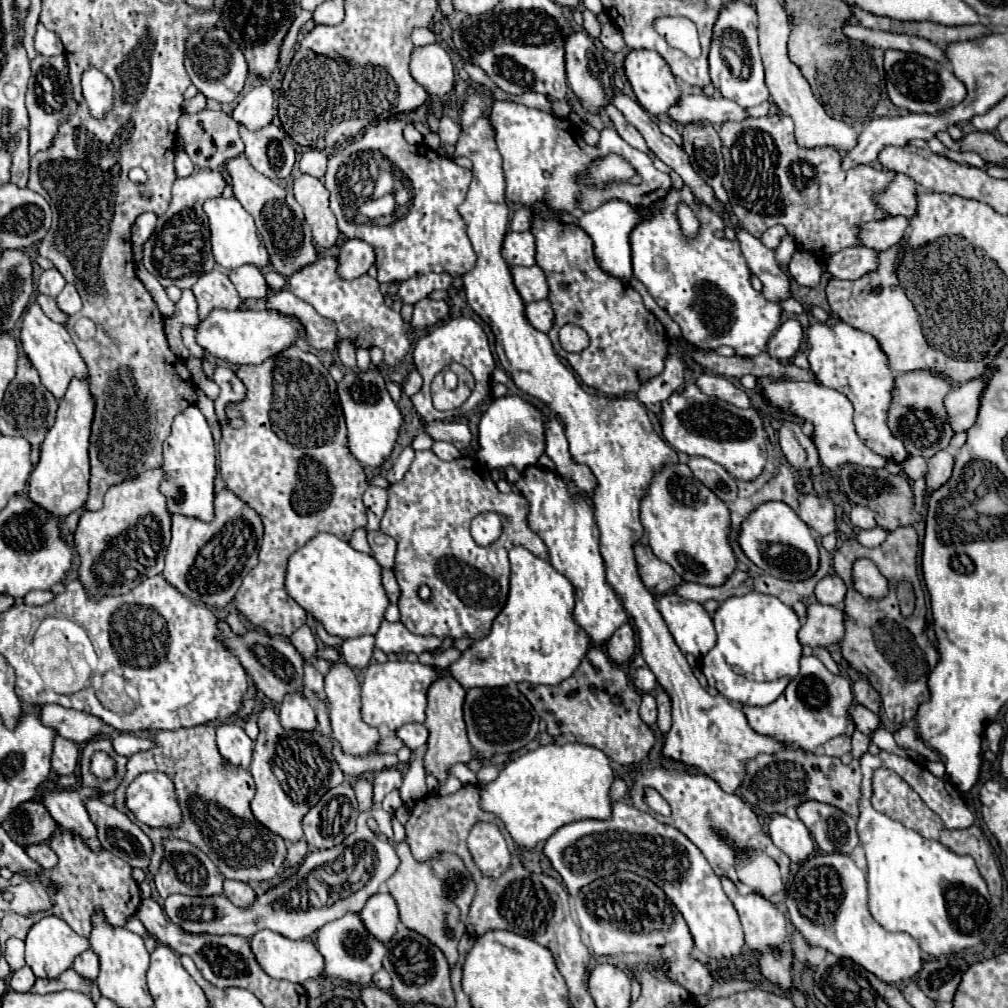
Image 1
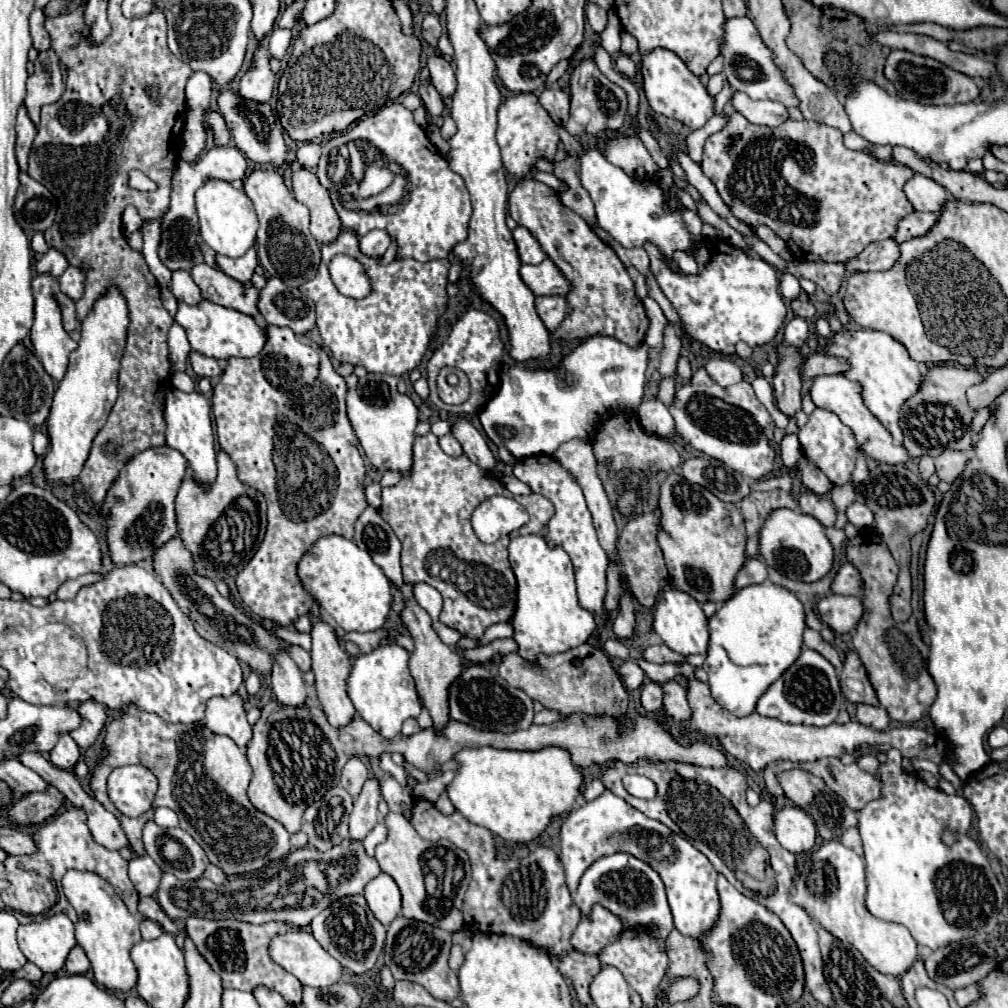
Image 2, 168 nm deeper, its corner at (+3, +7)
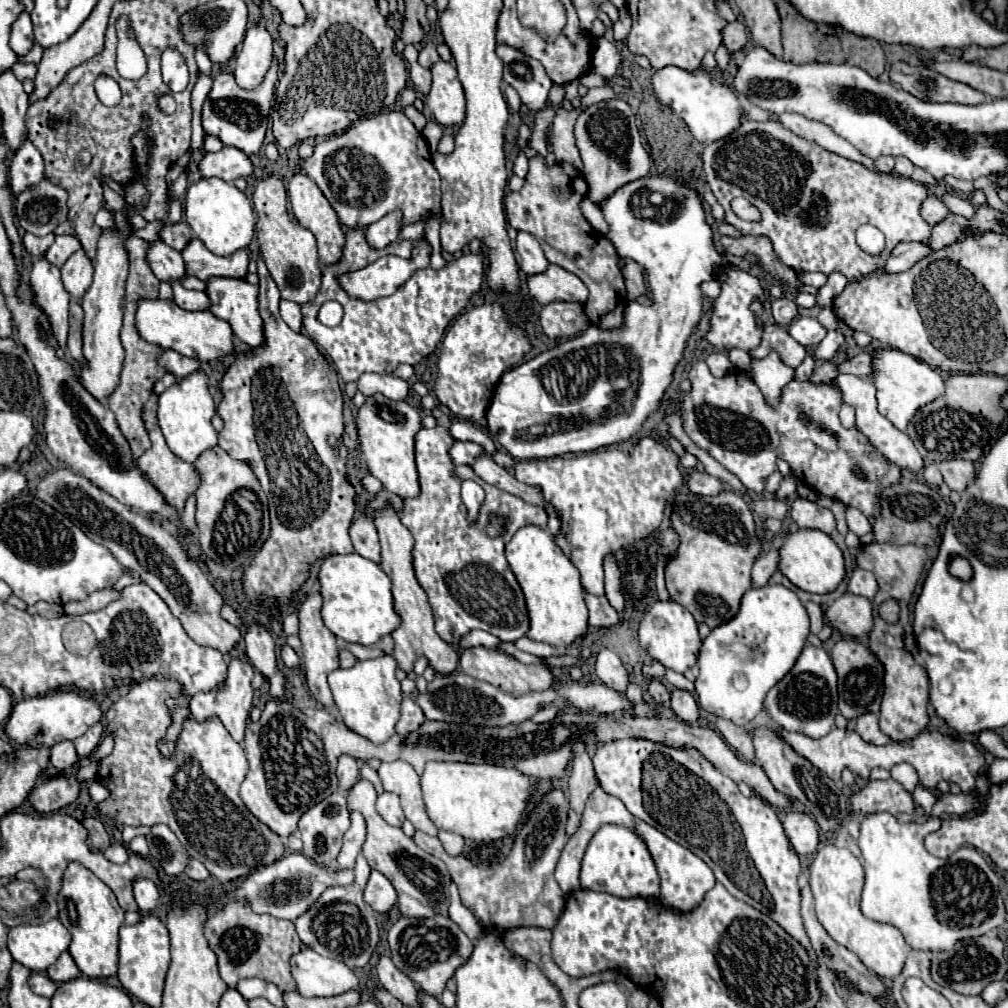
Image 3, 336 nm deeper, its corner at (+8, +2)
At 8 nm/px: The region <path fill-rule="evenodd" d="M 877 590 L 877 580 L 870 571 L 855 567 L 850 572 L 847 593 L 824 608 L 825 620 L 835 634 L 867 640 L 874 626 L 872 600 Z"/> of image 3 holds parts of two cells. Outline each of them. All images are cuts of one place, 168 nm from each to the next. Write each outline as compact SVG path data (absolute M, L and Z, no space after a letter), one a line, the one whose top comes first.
M855 567L855 569L850 572L847 593L863 596L863 598L872 601L877 590L878 585L875 575L867 569Z
M843 594L824 608L824 612L827 624L835 634L841 632L841 637L865 641L874 626L872 601L856 594Z

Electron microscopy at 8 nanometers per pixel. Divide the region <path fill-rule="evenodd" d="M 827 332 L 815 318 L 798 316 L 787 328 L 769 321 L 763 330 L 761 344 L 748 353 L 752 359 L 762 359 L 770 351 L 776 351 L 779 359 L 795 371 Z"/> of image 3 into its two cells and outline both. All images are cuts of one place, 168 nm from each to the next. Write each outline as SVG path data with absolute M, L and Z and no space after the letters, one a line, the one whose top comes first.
M800 316L794 318L787 329L791 337L809 351L814 350L828 332L817 319Z
M771 321L763 330L759 347L748 353L752 359L762 359L770 351L776 351L779 359L782 359L782 362L793 368L794 371L803 363L809 353L806 347L791 337L786 327L779 326Z

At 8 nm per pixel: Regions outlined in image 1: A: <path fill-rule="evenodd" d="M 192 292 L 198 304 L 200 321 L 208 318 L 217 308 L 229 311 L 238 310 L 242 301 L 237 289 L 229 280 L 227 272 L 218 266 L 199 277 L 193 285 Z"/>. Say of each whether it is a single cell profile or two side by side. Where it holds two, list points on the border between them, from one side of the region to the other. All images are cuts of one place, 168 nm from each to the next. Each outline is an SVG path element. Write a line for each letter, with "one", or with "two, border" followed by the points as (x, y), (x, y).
A: one

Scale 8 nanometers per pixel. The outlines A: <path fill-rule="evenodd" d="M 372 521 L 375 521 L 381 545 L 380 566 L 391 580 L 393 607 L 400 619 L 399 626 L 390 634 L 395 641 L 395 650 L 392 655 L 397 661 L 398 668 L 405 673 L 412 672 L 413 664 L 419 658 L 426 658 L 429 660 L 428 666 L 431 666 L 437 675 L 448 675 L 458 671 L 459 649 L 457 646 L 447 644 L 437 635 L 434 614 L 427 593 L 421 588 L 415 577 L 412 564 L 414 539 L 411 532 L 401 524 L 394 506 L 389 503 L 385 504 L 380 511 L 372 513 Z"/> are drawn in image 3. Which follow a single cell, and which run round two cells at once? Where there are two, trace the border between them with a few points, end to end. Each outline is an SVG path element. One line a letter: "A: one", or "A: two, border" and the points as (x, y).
A: one

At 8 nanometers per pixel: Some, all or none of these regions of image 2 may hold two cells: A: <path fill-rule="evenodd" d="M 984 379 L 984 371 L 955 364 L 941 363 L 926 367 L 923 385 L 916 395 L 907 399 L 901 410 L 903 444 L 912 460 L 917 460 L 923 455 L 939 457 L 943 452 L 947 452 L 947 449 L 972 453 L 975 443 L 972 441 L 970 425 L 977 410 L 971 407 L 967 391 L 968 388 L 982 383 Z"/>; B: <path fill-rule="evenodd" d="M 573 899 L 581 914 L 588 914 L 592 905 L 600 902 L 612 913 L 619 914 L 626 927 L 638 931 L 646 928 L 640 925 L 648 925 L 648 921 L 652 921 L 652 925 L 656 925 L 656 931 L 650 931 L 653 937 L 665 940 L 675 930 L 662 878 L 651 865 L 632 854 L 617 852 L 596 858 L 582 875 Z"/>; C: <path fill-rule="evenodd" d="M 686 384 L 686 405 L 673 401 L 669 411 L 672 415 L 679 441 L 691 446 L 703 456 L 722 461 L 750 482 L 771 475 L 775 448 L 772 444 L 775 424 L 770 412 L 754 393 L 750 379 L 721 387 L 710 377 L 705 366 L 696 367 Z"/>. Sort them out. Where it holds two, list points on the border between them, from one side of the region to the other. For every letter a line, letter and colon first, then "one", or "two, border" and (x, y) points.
A: one
B: one
C: one

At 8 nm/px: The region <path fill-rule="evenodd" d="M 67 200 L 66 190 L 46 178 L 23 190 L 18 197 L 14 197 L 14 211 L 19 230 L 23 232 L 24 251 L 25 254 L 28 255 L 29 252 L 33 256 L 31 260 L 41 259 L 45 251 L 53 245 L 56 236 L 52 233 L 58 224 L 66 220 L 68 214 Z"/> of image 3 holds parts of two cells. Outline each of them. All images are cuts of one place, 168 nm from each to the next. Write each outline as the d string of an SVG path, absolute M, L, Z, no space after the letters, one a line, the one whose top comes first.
M43 178L18 197L14 197L14 211L19 230L43 237L53 233L66 220L68 195L63 187Z
M23 233L22 241L25 254L28 255L29 252L33 256L31 260L41 259L45 251L53 245L55 237L52 233L43 237L38 237L31 233Z

